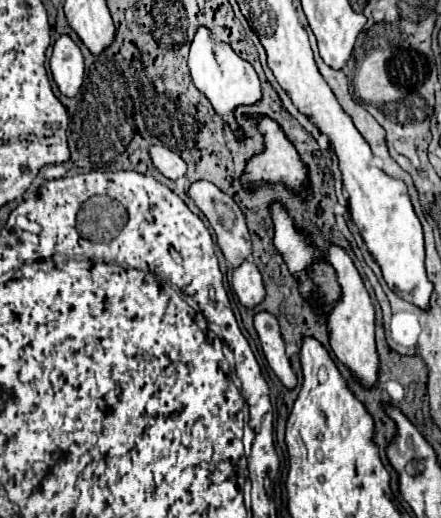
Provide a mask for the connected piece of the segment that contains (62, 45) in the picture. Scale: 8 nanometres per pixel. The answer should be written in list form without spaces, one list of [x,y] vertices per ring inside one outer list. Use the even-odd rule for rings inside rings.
[[[62,35],[56,39],[50,57],[50,69],[60,93],[74,97],[84,81],[84,57],[70,37]]]

